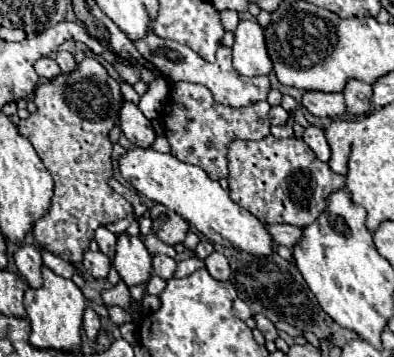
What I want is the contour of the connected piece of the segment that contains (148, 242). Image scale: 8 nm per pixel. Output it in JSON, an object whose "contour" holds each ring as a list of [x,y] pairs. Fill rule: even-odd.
{"contour":[[[141,235],[141,241],[143,245],[147,247],[147,251],[151,255],[157,255],[157,253],[163,253],[163,255],[169,255],[169,257],[175,257],[175,249],[171,245],[165,245],[163,241],[159,241],[155,235]]]}

